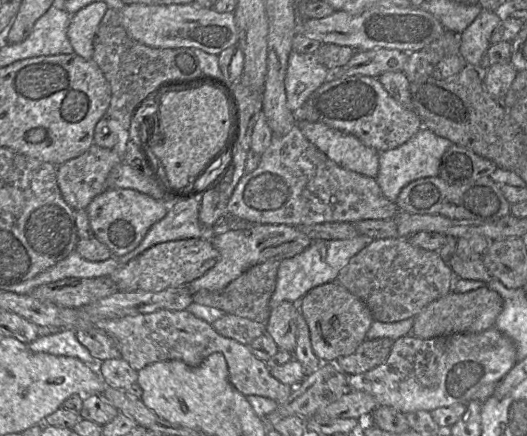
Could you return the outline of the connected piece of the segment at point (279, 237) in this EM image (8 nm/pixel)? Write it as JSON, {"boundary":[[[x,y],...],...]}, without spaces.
{"boundary":[[[256,224],[246,229],[222,229],[211,237],[219,252],[218,262],[203,276],[188,285],[191,294],[200,290],[220,290],[250,267],[266,261],[281,261],[303,252],[313,242],[297,227],[286,224]]]}

